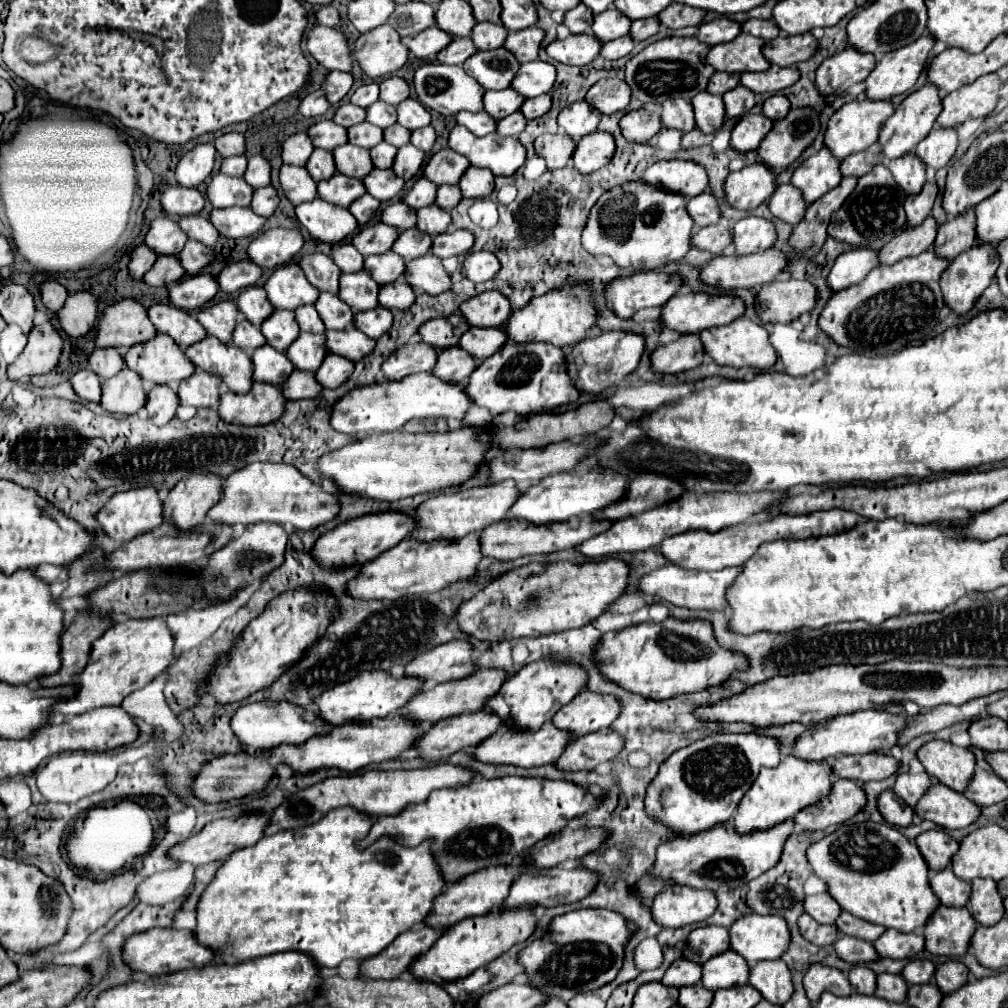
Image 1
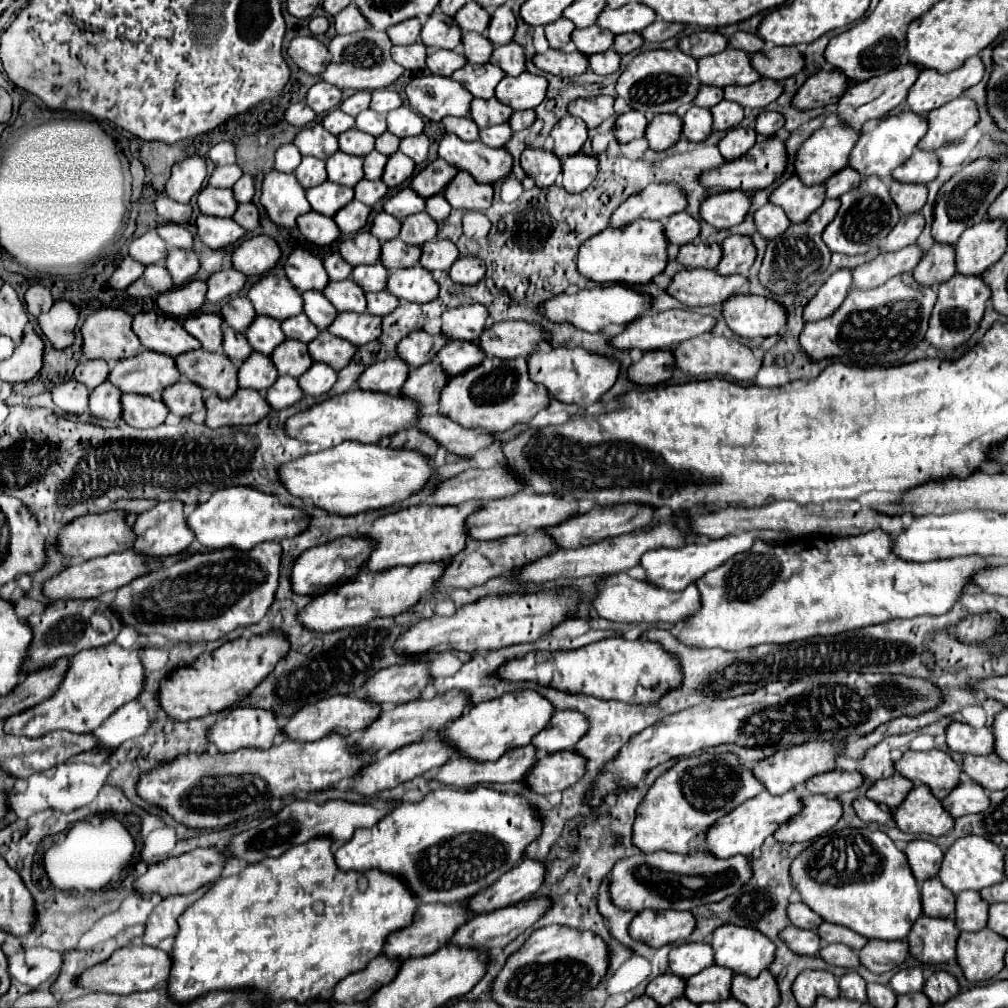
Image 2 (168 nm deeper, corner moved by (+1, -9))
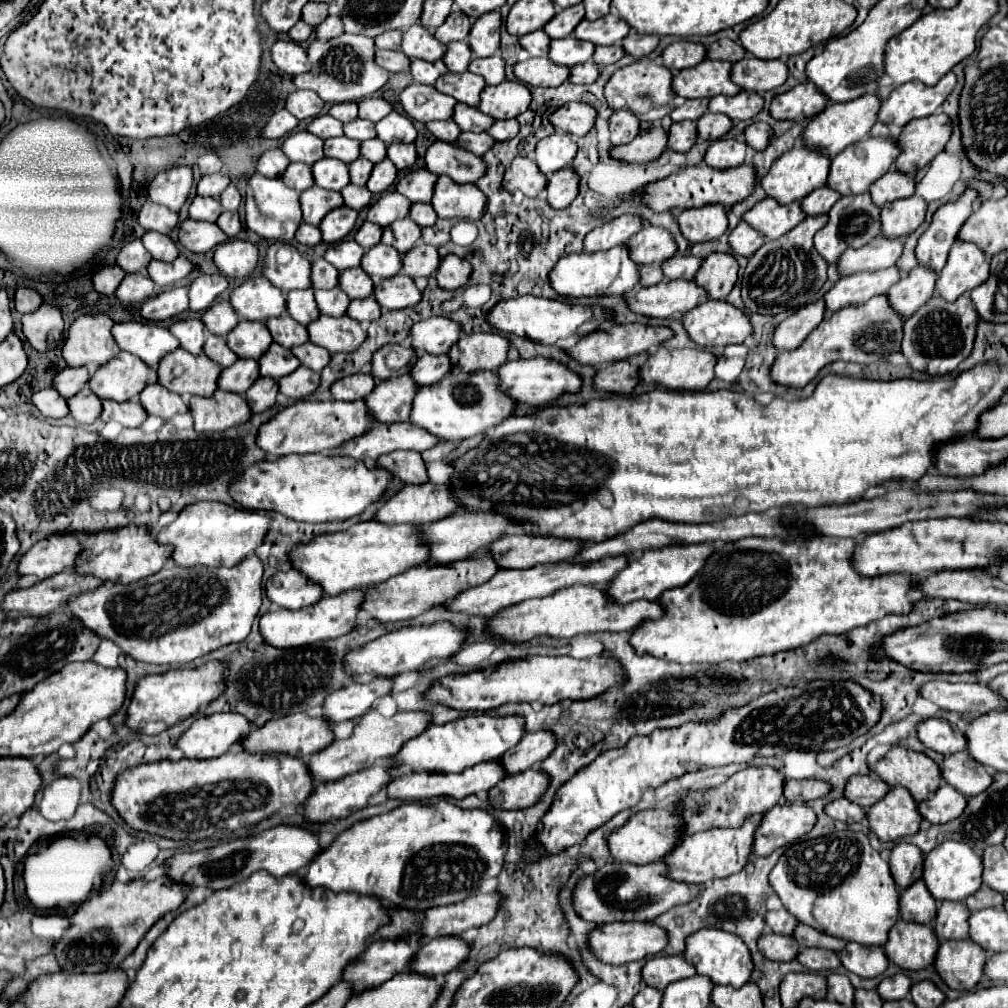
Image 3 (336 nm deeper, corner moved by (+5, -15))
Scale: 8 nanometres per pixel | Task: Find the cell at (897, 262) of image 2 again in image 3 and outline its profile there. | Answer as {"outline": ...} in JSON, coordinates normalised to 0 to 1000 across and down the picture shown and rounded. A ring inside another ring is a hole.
{"outline":[[[880,265],[872,269],[854,269],[832,277],[826,287],[818,293],[820,311],[832,309],[840,303],[852,303],[868,293],[880,291],[894,277],[890,265]]]}

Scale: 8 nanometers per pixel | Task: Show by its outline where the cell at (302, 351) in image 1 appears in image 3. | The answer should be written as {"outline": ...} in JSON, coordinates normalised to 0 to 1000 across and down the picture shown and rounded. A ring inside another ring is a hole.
{"outline":[[[269,340],[267,348],[261,350],[261,354],[257,356],[259,372],[261,374],[265,372],[269,376],[279,376],[283,372],[289,372],[297,362],[299,362],[297,356],[277,340]]]}

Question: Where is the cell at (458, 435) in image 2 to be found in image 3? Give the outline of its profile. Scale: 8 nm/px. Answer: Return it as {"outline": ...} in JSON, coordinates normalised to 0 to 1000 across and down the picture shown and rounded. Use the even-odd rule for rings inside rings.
{"outline":[[[376,420],[368,432],[360,432],[360,436],[352,436],[352,439],[344,439],[330,449],[340,449],[356,457],[372,457],[380,449],[388,449],[394,445],[412,445],[424,447],[436,441],[438,436],[432,432],[412,424],[410,420]]]}

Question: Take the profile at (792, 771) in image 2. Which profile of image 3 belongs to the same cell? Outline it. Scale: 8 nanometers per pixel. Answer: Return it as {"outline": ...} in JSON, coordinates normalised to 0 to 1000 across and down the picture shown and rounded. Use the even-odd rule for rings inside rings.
{"outline":[[[763,759],[735,763],[727,771],[723,771],[721,777],[680,791],[678,826],[686,828],[707,820],[733,820],[741,811],[755,809],[765,801],[769,801],[777,791],[777,781],[779,781],[779,769]]]}

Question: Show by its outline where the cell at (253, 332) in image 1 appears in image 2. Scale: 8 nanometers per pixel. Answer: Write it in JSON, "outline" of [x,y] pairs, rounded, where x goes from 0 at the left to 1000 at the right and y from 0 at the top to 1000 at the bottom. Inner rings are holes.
{"outline":[[[223,324],[221,326],[221,350],[229,358],[243,358],[249,352],[249,344],[241,330],[233,330],[231,326]]]}

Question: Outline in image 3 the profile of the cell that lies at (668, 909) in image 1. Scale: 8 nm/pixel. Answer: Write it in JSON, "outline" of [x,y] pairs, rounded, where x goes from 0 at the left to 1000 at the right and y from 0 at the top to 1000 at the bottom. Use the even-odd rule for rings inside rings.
{"outline":[[[602,916],[594,918],[586,928],[584,928],[584,938],[590,943],[590,947],[604,957],[620,957],[626,953],[636,953],[640,949],[648,949],[656,945],[662,939],[662,924],[658,920],[650,920],[650,916]]]}

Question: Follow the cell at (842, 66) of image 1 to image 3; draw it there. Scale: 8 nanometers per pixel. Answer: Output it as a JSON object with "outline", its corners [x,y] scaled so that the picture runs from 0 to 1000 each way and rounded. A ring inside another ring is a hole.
{"outline":[[[805,80],[793,82],[785,90],[771,94],[765,102],[765,114],[769,118],[807,118],[813,114],[822,102],[822,96],[816,94],[816,90],[811,90]]]}

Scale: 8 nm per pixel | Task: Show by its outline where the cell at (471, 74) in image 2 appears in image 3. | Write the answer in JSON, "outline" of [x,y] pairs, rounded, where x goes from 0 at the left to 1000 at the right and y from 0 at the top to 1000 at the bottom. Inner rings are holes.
{"outline":[[[467,70],[461,72],[443,72],[439,78],[434,78],[432,86],[438,92],[451,96],[455,102],[463,102],[473,106],[477,100],[477,90],[481,88],[481,78]]]}

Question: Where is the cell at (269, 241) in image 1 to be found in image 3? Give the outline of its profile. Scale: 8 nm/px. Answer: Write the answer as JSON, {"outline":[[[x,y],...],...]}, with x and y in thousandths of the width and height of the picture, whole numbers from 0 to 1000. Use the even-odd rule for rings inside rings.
{"outline":[[[223,239],[215,245],[211,259],[217,265],[217,269],[227,277],[247,275],[257,261],[257,247],[249,239]]]}

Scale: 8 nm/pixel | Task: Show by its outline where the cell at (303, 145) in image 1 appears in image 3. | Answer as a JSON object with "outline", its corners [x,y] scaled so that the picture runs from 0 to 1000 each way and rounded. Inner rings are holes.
{"outline":[[[267,148],[255,160],[255,172],[265,174],[265,176],[279,176],[287,162],[289,160],[285,158],[285,154],[281,154],[279,148]]]}

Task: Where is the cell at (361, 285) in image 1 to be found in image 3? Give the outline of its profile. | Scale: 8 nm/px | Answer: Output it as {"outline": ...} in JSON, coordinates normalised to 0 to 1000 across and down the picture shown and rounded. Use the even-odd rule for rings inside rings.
{"outline":[[[330,285],[330,287],[313,287],[313,299],[314,305],[320,313],[342,313],[344,311],[344,303],[348,301],[346,293],[338,287],[338,285]]]}

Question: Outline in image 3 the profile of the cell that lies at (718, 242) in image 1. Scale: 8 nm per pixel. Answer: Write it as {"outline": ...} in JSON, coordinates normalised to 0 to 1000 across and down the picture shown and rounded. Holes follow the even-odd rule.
{"outline":[[[670,253],[666,257],[662,257],[656,265],[662,277],[689,277],[689,271],[693,269],[697,257],[689,255],[689,253]]]}

